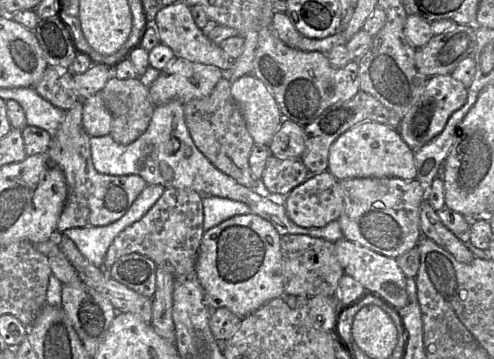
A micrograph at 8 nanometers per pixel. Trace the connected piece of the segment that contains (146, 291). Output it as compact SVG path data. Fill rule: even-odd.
M131 253L120 257L108 275L138 294L152 299L156 291L156 269L156 264L148 257Z

